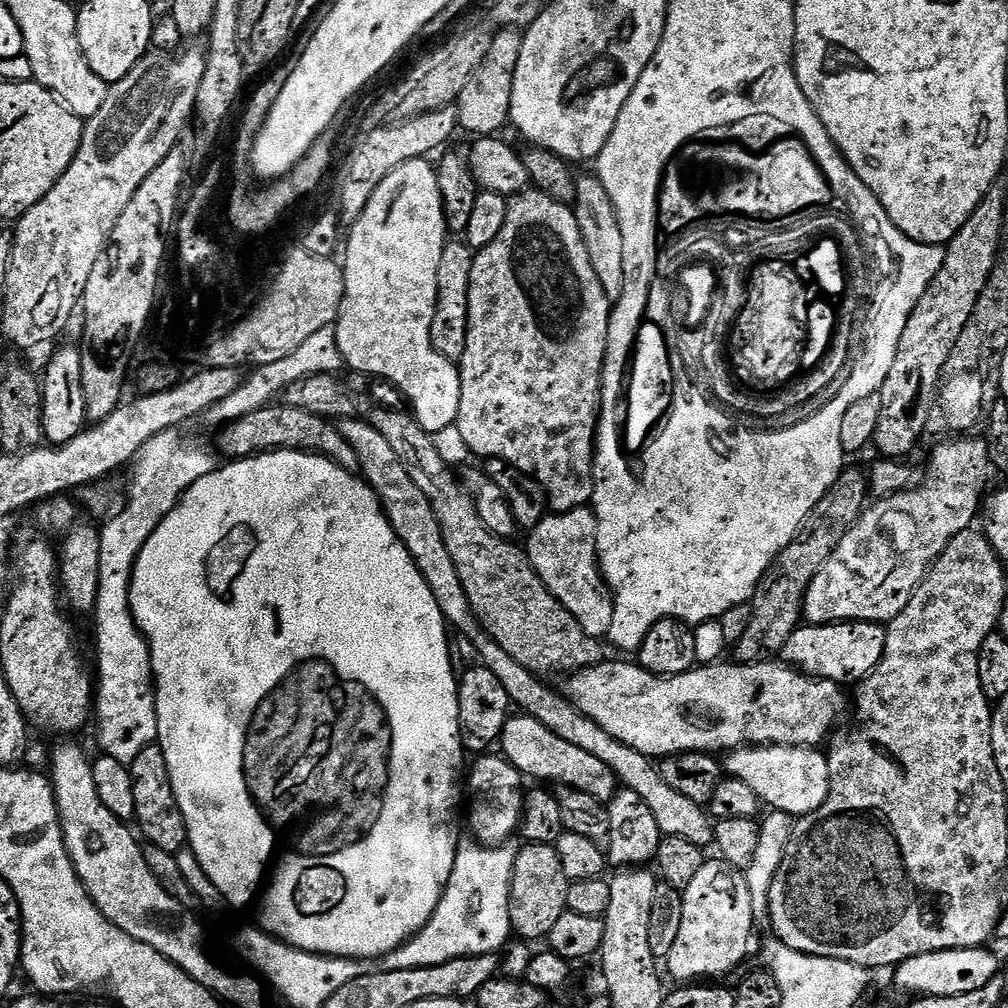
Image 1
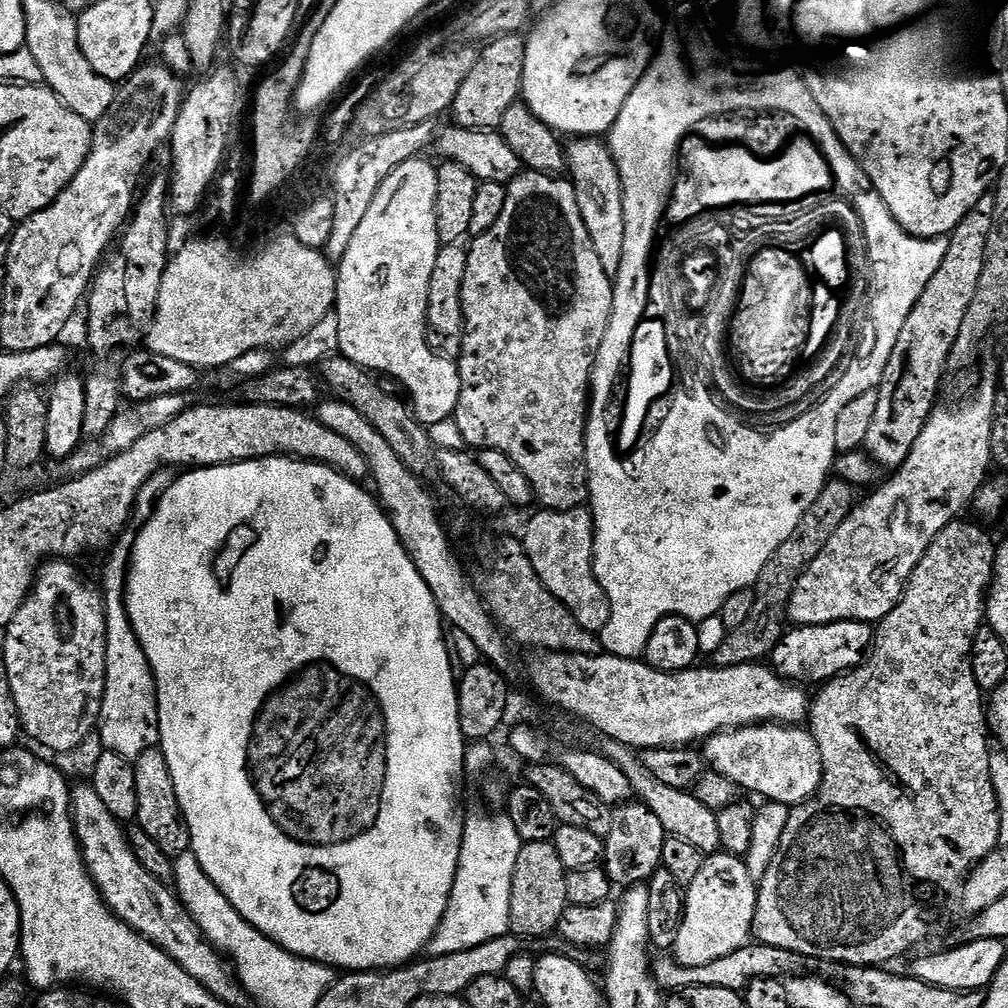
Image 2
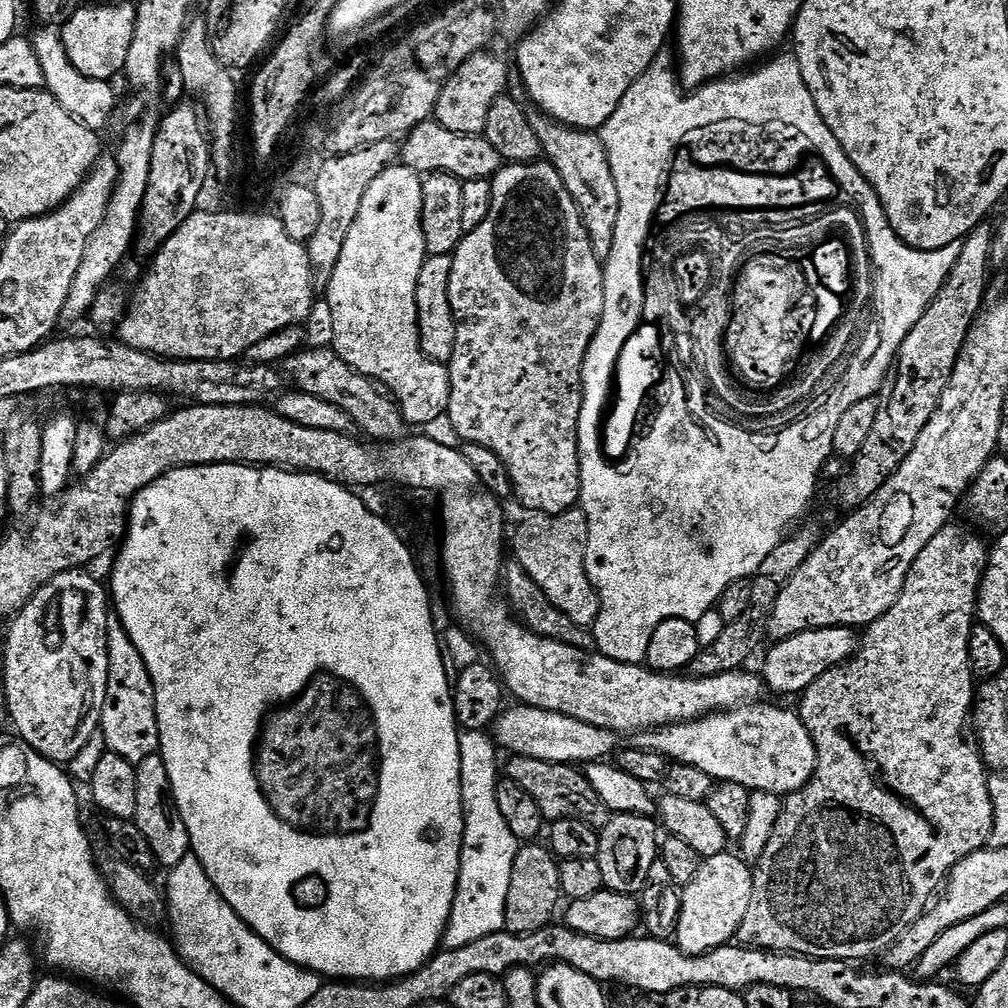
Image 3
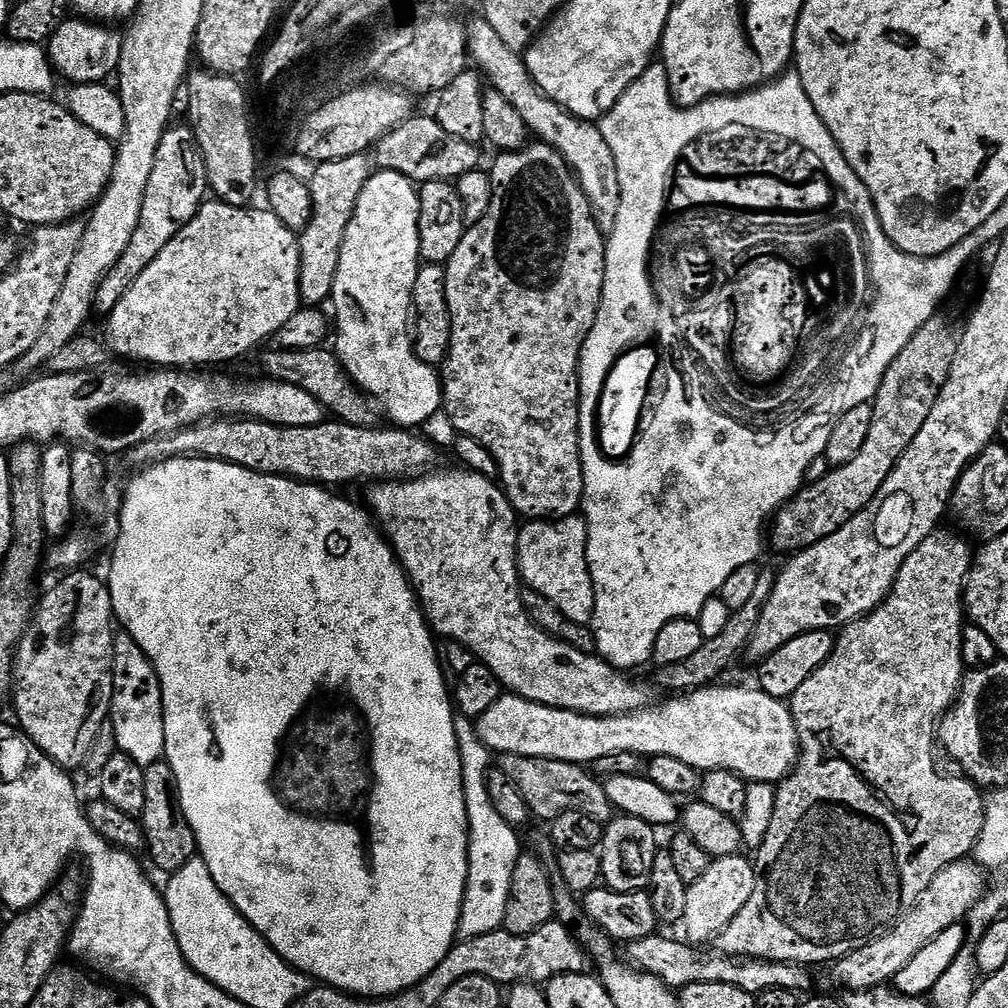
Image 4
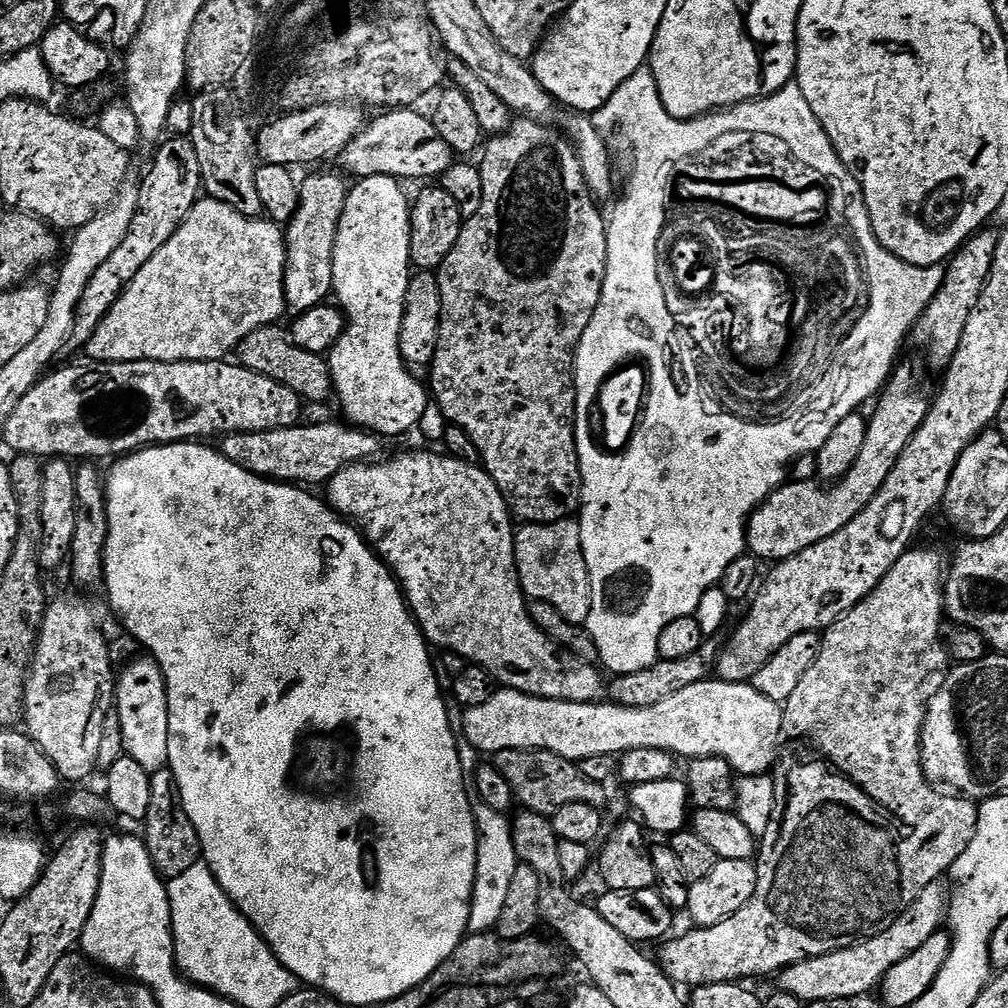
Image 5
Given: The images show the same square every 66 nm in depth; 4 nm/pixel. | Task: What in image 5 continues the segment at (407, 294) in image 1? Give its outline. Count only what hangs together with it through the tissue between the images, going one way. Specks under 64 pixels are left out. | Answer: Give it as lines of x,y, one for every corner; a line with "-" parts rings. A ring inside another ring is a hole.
365,176
357,179
348,189
346,206
342,210
342,218
338,226
338,238
334,242
334,282
332,291
335,303
338,305
347,324
331,351
327,353
328,369
332,371
332,386
335,399
340,399
340,408
344,411
343,419
349,425
362,428
366,432
374,432
381,438
387,436
400,436
403,432
408,432
417,427
422,418
422,414
429,406
430,392
427,387
420,385
420,380
412,376
413,369
405,364
400,353
400,335
402,334
402,318
404,317
404,307
406,306
406,294
408,293
408,283
414,275
414,265
410,258
410,230
412,229
412,210
410,207
410,196
404,193
405,185
393,178
393,176

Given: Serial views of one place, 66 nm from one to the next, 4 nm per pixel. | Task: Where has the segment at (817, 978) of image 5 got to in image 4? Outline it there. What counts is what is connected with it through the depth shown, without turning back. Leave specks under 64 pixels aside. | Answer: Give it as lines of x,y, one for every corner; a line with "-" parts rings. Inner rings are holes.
968,858
938,870
938,874
934,874
934,882
926,886
916,905
905,912
899,922
892,925
883,936
874,938
874,942
862,946
862,950
854,950
831,965
833,978
841,984
841,989
854,992
864,992
868,988
892,982
898,972
905,969
942,930
961,923
967,917
986,891
984,879
984,869

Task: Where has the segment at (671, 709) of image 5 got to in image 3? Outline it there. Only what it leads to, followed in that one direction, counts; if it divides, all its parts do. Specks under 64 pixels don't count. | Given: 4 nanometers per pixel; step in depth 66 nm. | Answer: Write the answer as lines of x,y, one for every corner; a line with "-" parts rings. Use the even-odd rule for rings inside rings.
764,703
743,704
740,708
713,712
711,716
702,716
698,720
687,720
684,724
670,724
667,728
649,730
639,737
639,747
662,754
669,761
703,770
705,774
710,774
714,782
741,784
752,792
773,792
775,796
783,798
808,784
816,769
816,747
795,711
787,712
784,708
-
527,706
515,707
501,712
494,725
494,739
497,745
501,749
509,748
509,753
538,758
542,762
587,766
603,761
617,751
618,736
615,732
590,726
586,722
578,722
578,718
570,718
566,714
554,714
550,710

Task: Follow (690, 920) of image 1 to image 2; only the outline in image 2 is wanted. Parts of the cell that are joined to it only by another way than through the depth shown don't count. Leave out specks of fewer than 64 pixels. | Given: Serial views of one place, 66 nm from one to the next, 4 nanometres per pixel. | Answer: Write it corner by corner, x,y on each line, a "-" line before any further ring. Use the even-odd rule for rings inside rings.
725,852
709,855
702,871
687,885
684,913
672,949
673,957
684,968
704,966
724,958
750,942
754,910
757,909
757,881
739,856

